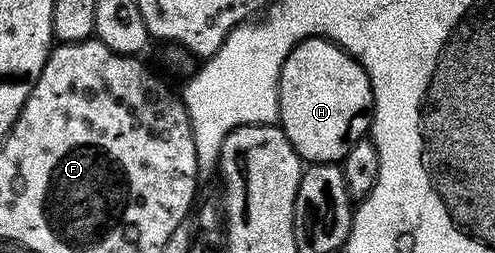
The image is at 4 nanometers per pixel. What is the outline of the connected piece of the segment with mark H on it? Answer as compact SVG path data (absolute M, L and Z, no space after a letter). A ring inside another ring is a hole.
M321 36L318 38L308 38L304 42L300 42L290 52L290 56L286 56L286 60L280 69L280 97L278 99L278 125L281 130L286 132L286 136L290 140L290 144L300 153L301 159L305 163L314 162L330 162L333 164L343 163L346 152L350 152L350 148L355 142L361 141L369 133L372 124L372 85L366 76L366 72L362 68L362 64L358 64L358 60L354 60L347 54L341 46L336 45L331 37Z

